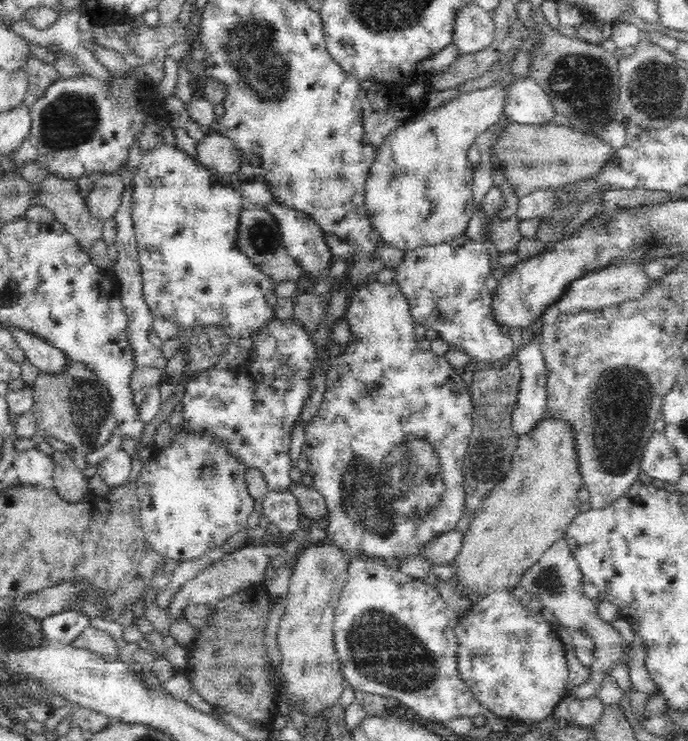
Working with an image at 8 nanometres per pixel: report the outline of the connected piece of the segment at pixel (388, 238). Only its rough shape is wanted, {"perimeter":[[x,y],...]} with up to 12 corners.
{"perimeter":[[536,23],[492,86],[379,146],[366,207],[392,251],[478,213],[467,153],[546,42]]}

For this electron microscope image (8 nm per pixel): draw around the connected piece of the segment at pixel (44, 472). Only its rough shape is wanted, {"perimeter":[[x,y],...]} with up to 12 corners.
{"perimeter":[[34,447],[15,460],[19,480],[36,485],[53,478],[52,455]]}

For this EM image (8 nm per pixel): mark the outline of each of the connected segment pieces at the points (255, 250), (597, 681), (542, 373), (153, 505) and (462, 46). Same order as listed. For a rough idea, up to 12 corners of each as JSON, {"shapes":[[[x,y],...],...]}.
{"shapes":[[[269,210],[241,211],[236,245],[274,283],[300,264]],[[565,536],[521,582],[559,625],[594,642],[589,679],[572,694],[596,698],[626,666],[631,643],[598,615]],[[532,339],[515,356],[521,378],[511,419],[518,436],[546,419],[546,367]],[[210,439],[155,448],[146,542],[185,561],[245,528],[247,469]],[[478,4],[458,15],[453,42],[462,53],[494,44],[493,13]]]}

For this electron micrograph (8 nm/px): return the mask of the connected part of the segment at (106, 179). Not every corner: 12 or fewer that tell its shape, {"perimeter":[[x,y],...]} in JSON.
{"perimeter":[[119,173],[103,174],[87,198],[104,220],[120,210],[128,185]]}

